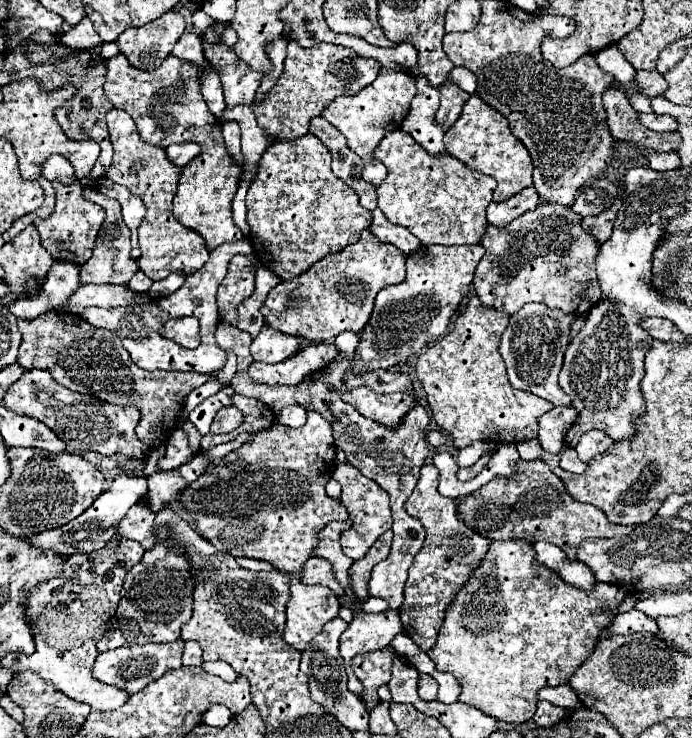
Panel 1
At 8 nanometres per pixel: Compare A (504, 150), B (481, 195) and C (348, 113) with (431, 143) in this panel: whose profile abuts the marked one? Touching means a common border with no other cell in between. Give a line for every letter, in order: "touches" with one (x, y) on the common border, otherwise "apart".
A: touches (444, 142)
B: touches (420, 144)
C: touches (410, 104)

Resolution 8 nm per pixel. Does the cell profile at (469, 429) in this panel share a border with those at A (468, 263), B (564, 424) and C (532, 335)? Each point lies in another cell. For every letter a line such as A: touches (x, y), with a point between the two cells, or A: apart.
A: touches (434, 342)
B: touches (538, 422)
C: touches (506, 372)

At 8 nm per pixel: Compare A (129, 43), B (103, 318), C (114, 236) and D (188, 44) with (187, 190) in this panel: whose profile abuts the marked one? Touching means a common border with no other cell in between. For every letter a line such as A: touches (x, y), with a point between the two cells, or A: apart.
A: touches (143, 69)
B: touches (226, 242)
C: apart
D: touches (187, 61)

